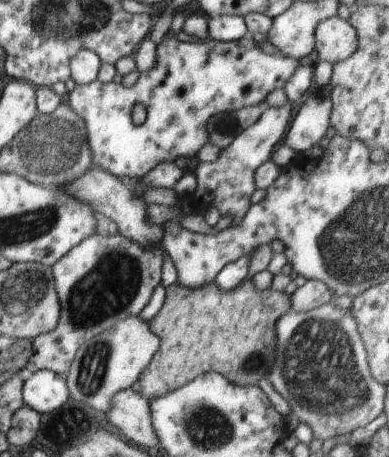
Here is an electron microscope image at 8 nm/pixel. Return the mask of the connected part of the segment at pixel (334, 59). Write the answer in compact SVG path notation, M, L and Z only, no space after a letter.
M340 16L321 21L315 30L315 52L312 61L339 63L357 49L357 32L349 20Z

